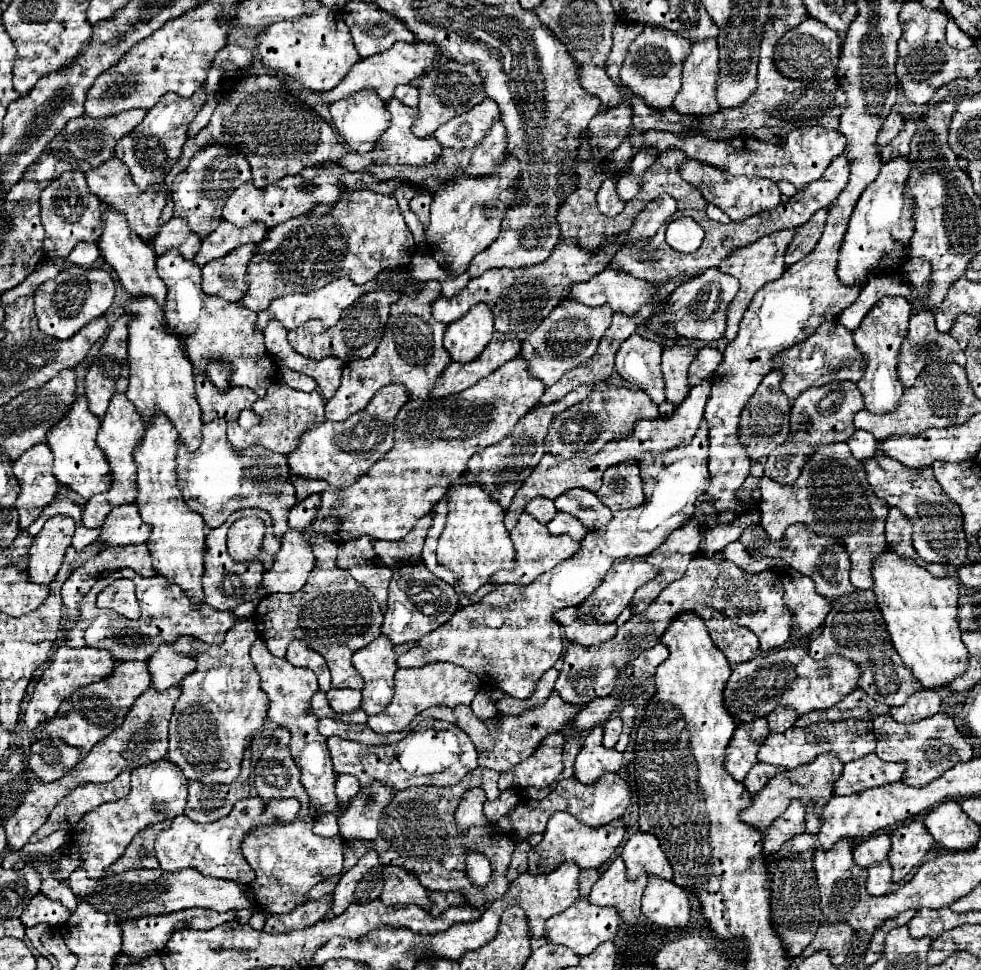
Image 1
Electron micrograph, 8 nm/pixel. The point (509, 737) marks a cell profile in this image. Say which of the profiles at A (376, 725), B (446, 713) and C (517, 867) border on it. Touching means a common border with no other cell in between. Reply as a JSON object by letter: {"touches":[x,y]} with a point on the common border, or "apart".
{"A":{"touches":[461,705]},"B":{"touches":[455,714]},"C":"apart"}

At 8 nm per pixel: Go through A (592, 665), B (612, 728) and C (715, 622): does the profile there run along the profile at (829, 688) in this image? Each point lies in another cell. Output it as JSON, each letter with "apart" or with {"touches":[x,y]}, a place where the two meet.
{"A":{"touches":[773,649]},"B":"apart","C":{"touches":[747,660]}}

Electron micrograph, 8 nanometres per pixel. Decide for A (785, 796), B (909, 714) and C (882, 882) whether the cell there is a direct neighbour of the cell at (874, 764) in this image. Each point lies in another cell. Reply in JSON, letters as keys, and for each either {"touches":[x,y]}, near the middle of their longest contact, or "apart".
{"A":{"touches":[837,779]},"B":"apart","C":"apart"}

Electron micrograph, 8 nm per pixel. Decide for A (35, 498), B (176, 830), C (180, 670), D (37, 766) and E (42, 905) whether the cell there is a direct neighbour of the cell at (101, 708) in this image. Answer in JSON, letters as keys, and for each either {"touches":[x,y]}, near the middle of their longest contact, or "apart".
{"A":"apart","B":"apart","C":{"touches":[149,674]},"D":{"touches":[64,741]},"E":"apart"}

